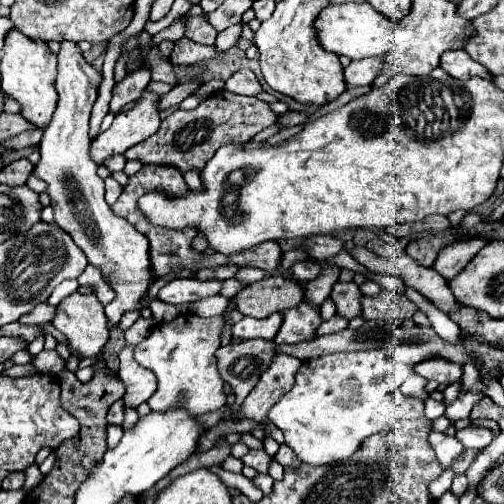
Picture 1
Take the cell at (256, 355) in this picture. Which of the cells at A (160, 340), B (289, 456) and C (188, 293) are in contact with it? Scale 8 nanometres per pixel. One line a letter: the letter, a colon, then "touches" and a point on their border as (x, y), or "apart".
A: touches (216, 365)
B: apart
C: apart

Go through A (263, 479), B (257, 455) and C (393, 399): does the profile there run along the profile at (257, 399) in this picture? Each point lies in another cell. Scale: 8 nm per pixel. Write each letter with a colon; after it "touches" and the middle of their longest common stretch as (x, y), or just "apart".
A: apart
B: apart
C: touches (287, 391)

